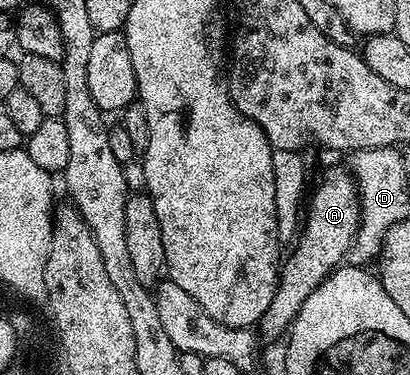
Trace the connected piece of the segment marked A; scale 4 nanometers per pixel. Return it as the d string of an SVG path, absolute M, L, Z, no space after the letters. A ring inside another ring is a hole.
M340 166L330 167L321 176L316 191L313 194L311 191L307 199L306 213L294 242L296 247L289 258L287 255L283 259L274 300L270 300L270 308L266 308L258 323L261 339L283 339L291 331L292 322L298 316L302 304L306 304L306 296L310 296L310 292L322 285L328 275L349 257L356 233L359 232L360 194L353 175L345 167L344 170Z

